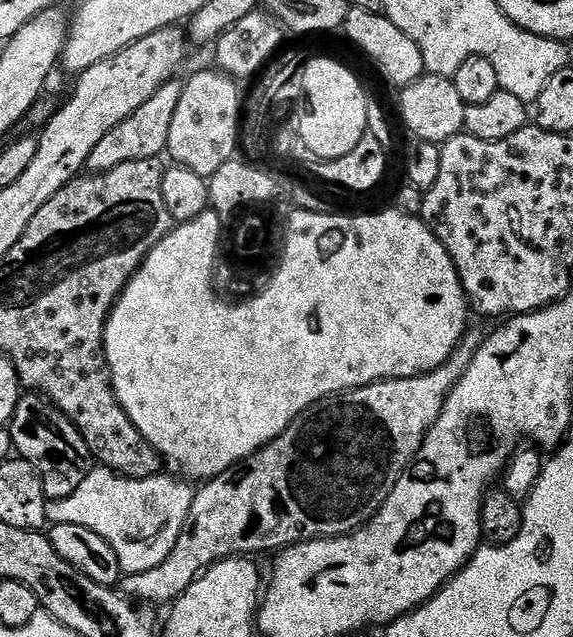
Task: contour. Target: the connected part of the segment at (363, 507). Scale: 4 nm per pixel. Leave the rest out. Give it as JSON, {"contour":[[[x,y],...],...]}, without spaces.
{"contour":[[[467,332],[463,336],[462,342],[454,349],[453,356],[443,366],[436,368],[430,374],[421,374],[415,378],[387,378],[367,386],[358,386],[355,390],[344,390],[341,394],[331,394],[328,398],[321,398],[314,406],[309,406],[305,415],[295,420],[281,436],[271,440],[261,450],[257,450],[251,458],[238,463],[231,470],[224,471],[220,476],[209,479],[205,484],[199,485],[190,505],[188,520],[176,540],[176,548],[172,548],[170,555],[156,568],[148,568],[139,574],[127,573],[124,578],[124,586],[126,582],[125,597],[137,600],[139,603],[166,602],[165,604],[170,604],[175,598],[179,598],[213,562],[235,556],[259,556],[258,554],[264,553],[265,550],[281,552],[288,546],[295,546],[297,542],[311,542],[314,538],[340,538],[353,534],[355,530],[363,529],[366,523],[377,514],[379,508],[384,504],[384,500],[388,500],[392,488],[396,488],[396,480],[400,480],[402,473],[409,468],[410,461],[414,459],[416,452],[424,444],[430,426],[436,424],[436,420],[440,416],[440,408],[444,404],[448,392],[460,380],[460,376],[464,376],[468,364],[472,364],[472,356],[476,356],[482,340],[481,333]]]}

